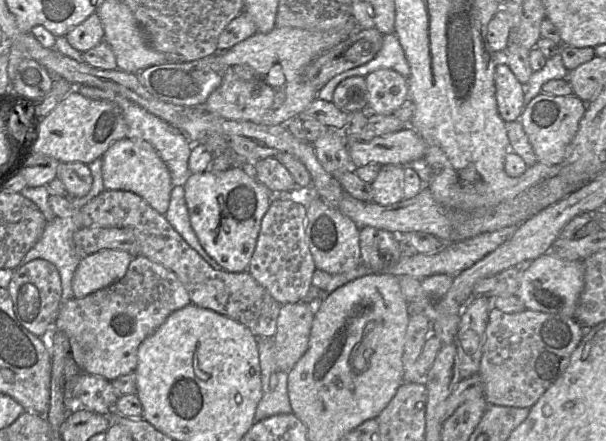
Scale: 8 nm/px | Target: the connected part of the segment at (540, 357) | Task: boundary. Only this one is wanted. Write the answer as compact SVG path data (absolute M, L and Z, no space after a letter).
M491 307L488 313L485 343L478 372L484 383L484 397L488 405L530 409L564 373L573 351L582 340L584 331L582 325L574 318L529 309L509 314Z

